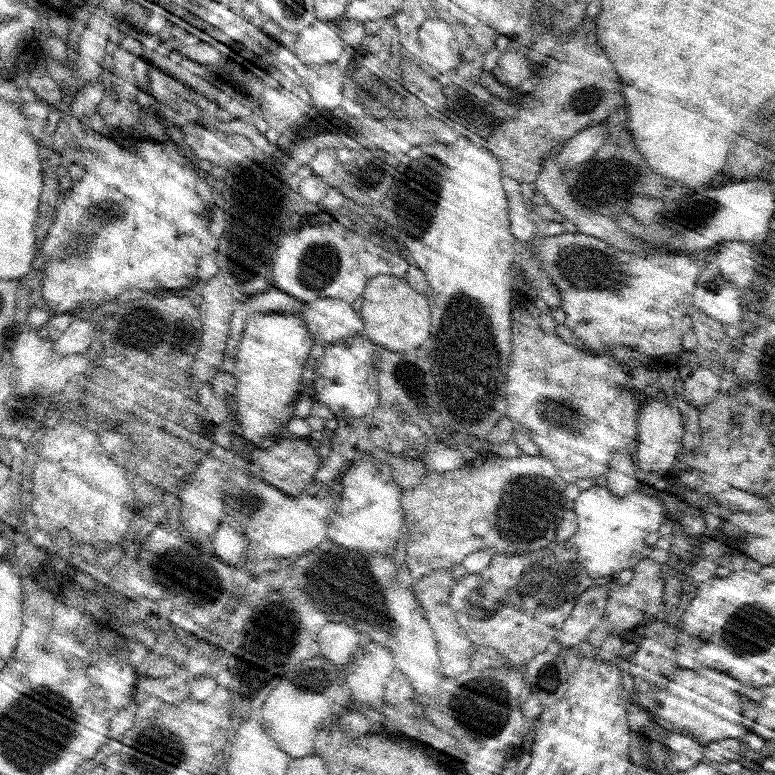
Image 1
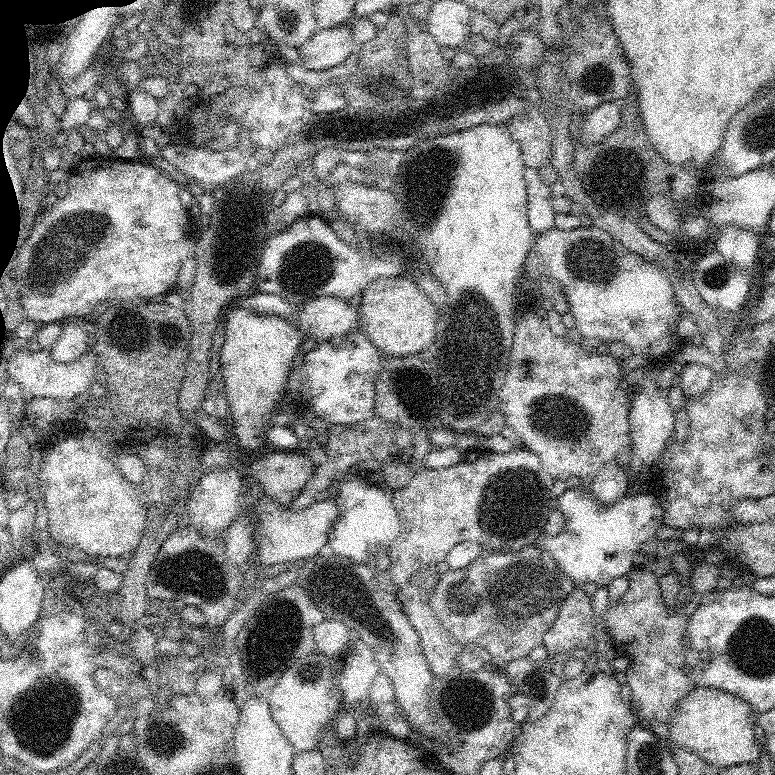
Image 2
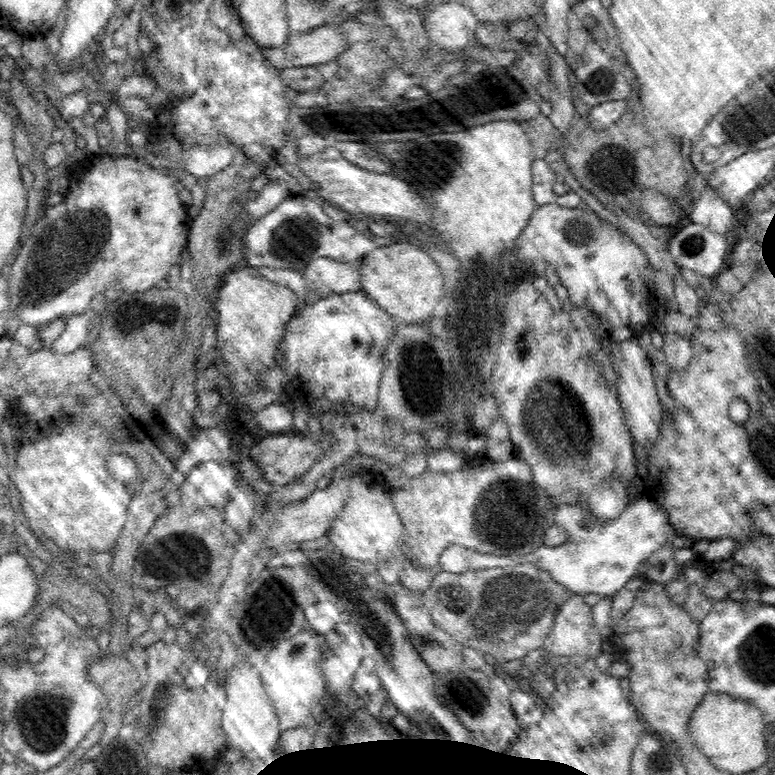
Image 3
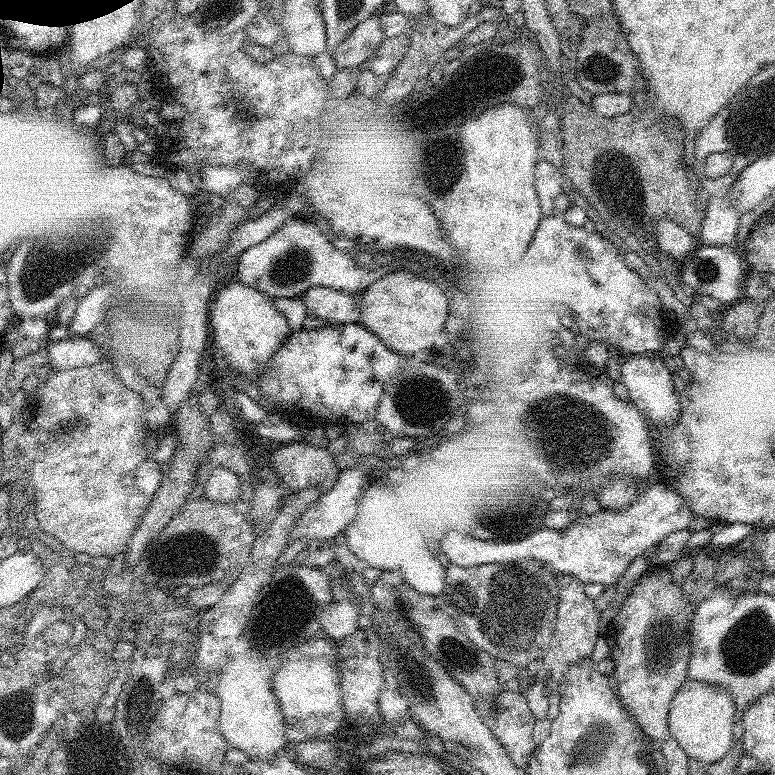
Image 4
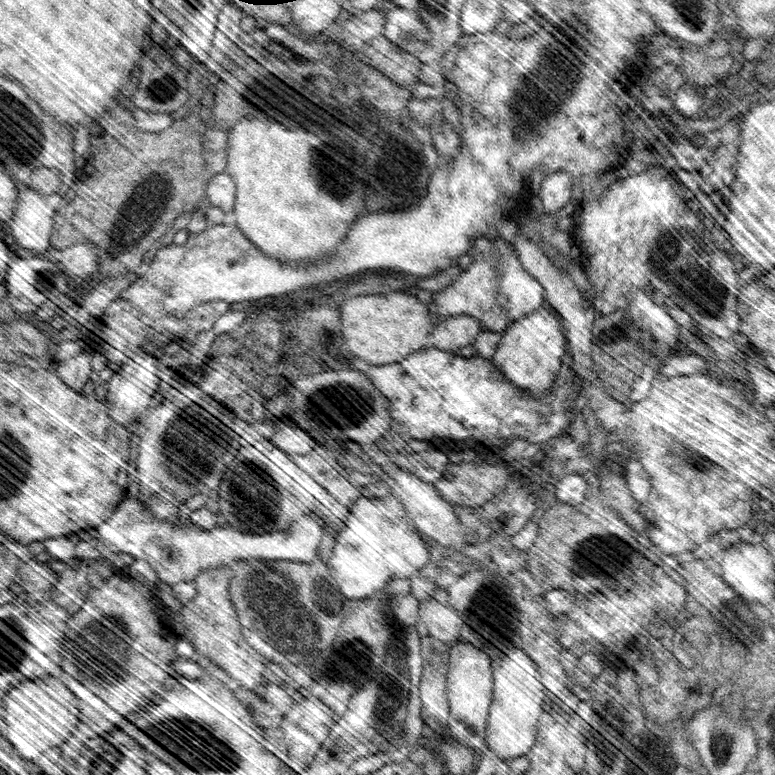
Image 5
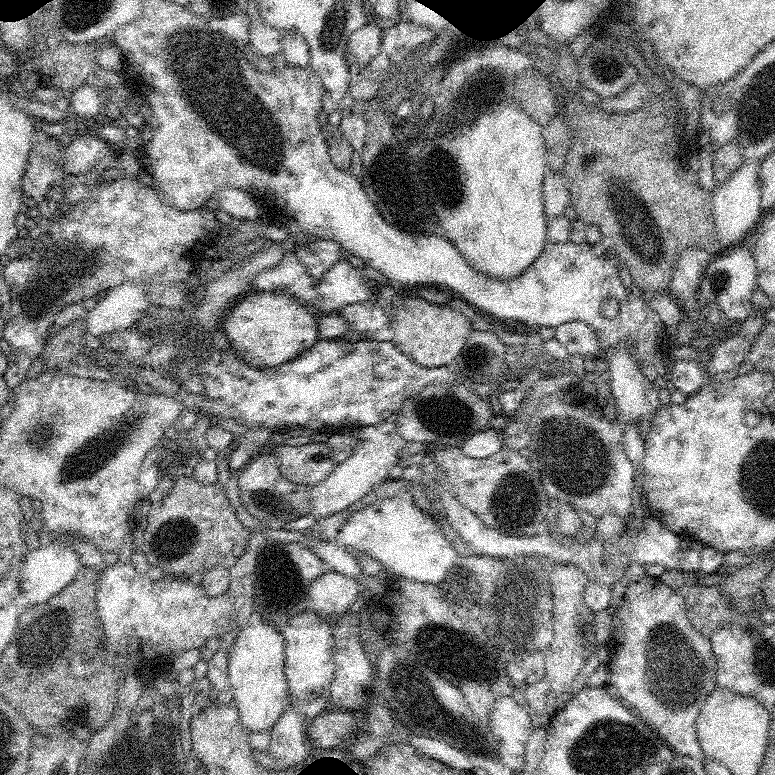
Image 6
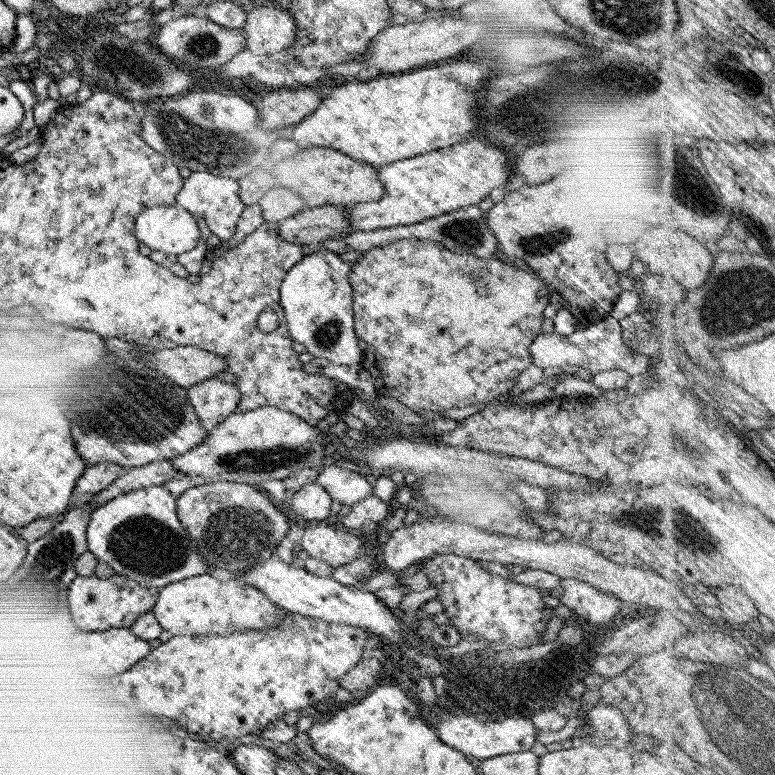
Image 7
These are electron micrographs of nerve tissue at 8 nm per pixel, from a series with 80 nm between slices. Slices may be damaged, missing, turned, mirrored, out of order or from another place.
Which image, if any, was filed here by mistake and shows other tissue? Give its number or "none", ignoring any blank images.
7

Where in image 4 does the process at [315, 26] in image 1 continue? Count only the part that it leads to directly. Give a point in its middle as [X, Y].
[363, 43]

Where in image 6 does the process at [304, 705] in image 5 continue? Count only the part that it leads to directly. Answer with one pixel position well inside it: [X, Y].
[511, 724]

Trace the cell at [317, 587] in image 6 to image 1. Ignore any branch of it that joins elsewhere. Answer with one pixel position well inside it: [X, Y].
[338, 641]

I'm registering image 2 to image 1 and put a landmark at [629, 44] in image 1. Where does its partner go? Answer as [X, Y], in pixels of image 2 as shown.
[635, 26]

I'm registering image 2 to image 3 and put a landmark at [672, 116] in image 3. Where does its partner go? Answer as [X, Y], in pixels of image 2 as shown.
[680, 119]

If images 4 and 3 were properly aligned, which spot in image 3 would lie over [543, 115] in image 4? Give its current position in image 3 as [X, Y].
[546, 125]

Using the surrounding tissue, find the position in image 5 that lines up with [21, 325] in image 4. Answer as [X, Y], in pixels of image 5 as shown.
[730, 340]

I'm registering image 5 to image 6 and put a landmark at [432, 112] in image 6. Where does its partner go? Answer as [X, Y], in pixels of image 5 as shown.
[327, 104]

